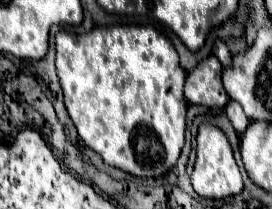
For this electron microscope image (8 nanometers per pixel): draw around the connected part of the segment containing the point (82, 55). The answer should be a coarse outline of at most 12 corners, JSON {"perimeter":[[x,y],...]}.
{"perimeter":[[153,26],[57,32],[79,138],[167,174],[185,70]]}

